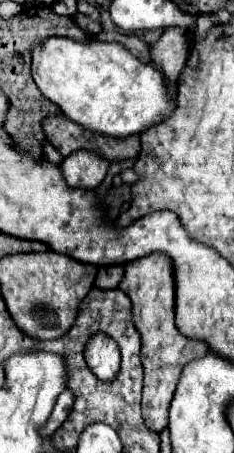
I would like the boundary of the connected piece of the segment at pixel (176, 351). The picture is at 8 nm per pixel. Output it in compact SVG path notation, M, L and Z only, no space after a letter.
M161 253L147 255L133 263L125 265L125 277L119 283L119 289L129 295L133 307L133 323L141 335L141 359L145 367L145 381L143 381L143 419L145 425L161 433L167 427L169 419L169 405L173 393L177 389L179 377L183 367L203 357L209 347L203 341L193 341L183 337L175 327L175 281L173 281L173 267L169 257Z

